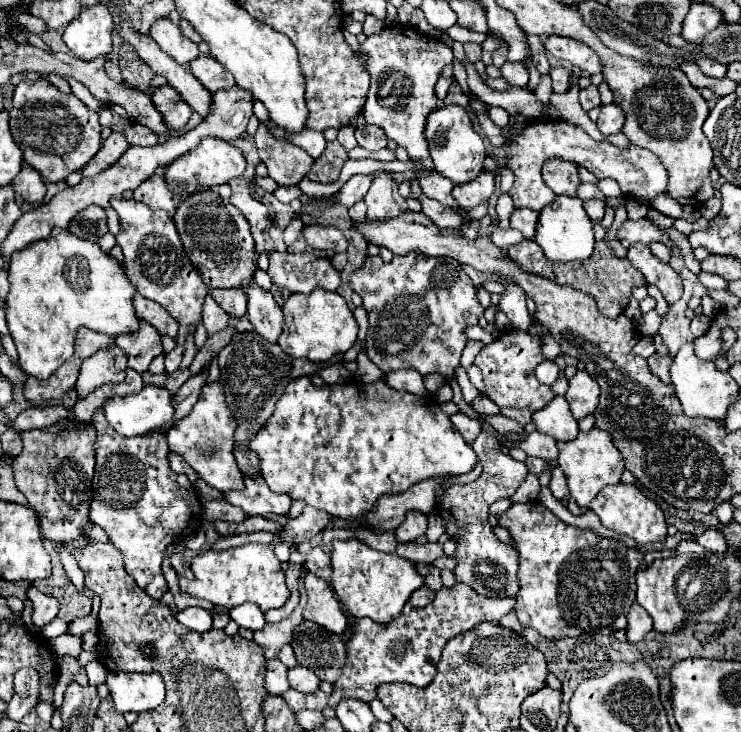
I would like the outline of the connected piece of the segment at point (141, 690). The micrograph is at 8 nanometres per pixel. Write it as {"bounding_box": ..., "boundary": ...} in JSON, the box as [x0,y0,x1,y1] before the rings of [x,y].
{"bounding_box":[107,672,165,712],"boundary":[[[107,672],[107,688],[113,698],[115,710],[145,712],[157,708],[165,698],[165,684],[159,672],[137,674],[137,672]]]}

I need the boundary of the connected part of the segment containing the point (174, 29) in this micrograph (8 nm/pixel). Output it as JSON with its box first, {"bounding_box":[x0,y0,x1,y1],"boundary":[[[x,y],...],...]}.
{"bounding_box":[149,18,201,66],"boundary":[[[161,18],[153,24],[149,36],[167,52],[171,58],[175,58],[179,64],[187,66],[191,60],[195,60],[201,52],[197,44],[187,40],[177,24],[173,24],[169,18]]]}

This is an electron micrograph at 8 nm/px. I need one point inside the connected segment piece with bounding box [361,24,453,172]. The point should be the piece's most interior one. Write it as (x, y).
(404, 66)

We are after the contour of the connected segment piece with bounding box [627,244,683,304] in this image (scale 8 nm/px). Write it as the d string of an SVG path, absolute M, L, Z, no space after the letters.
M633 244L627 252L627 260L645 276L647 284L655 284L661 290L667 304L673 304L681 298L683 284L679 274L669 264L663 264L657 256L653 256L649 246Z

